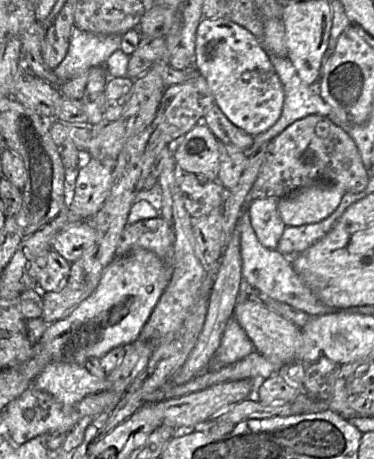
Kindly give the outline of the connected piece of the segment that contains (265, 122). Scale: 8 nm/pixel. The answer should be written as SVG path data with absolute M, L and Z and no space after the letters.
M203 16L195 33L194 68L206 79L213 102L235 126L249 135L256 136L267 131L280 117L284 91L271 64L270 54L254 35L238 24L226 18L210 19Z

